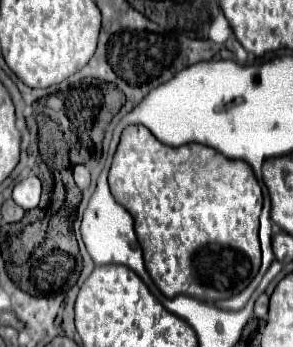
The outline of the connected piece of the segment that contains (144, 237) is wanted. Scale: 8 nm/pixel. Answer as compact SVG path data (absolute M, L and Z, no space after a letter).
M127 126L109 170L109 186L115 200L135 218L147 272L165 296L187 294L203 302L225 300L239 294L259 272L261 248L257 232L263 190L247 162L225 158L219 150L193 142L179 148L165 146L145 126Z

